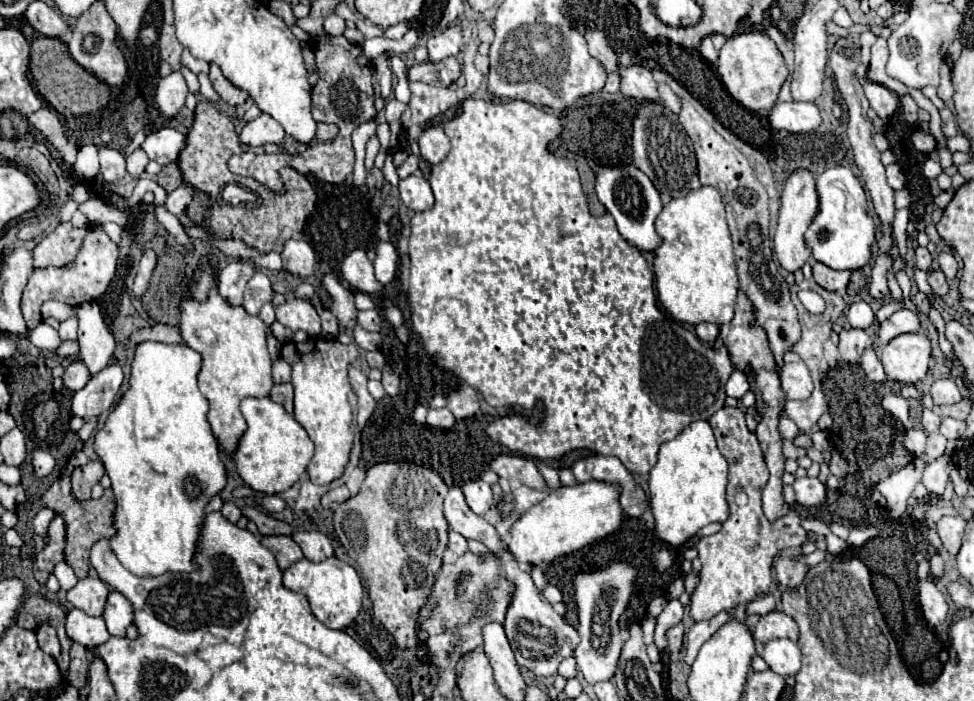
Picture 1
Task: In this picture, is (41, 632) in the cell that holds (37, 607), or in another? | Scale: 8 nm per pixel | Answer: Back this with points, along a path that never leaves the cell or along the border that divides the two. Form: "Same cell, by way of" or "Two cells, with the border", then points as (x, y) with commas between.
Two cells, with the border (35, 630), (41, 624), (50, 624), (56, 629), (59, 642), (61, 643), (61, 655), (57, 660)

